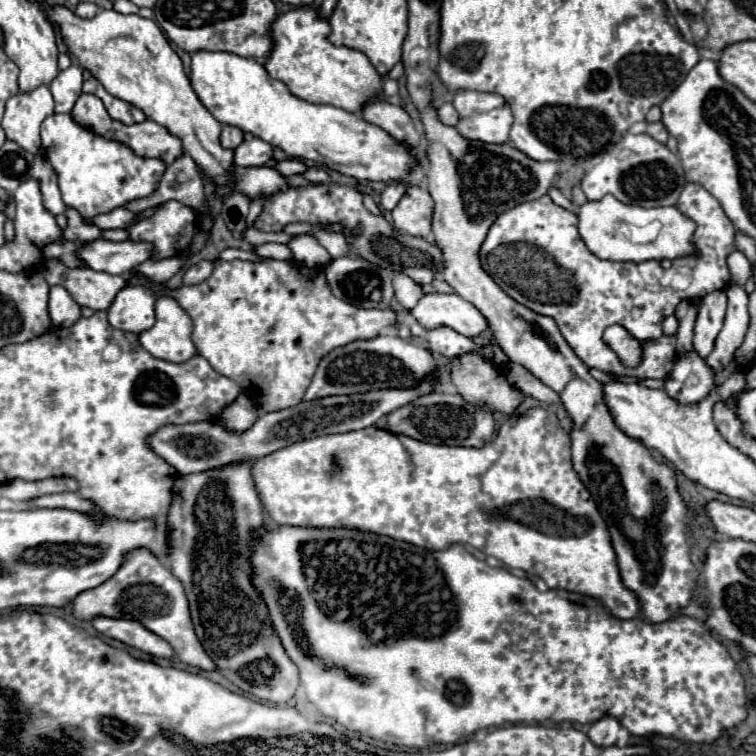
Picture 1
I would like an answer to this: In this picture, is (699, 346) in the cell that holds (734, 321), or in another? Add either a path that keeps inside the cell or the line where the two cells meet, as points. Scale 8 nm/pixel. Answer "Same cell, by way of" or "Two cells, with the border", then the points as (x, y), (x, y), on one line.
Two cells, with the border (705, 359), (714, 350), (717, 336), (724, 326), (728, 298), (723, 287)

